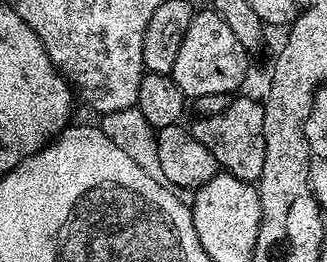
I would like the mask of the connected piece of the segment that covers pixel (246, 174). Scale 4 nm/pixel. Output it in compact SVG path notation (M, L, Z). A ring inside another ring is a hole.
M237 96L218 115L196 117L190 128L194 139L214 155L217 166L223 172L234 175L243 181L259 182L262 175L262 163L266 159L266 139L264 138L264 106L259 100Z

